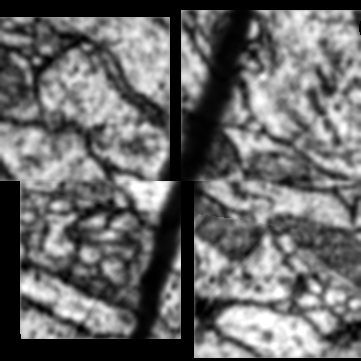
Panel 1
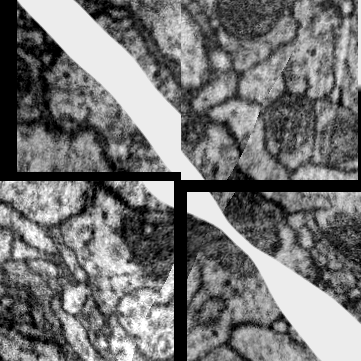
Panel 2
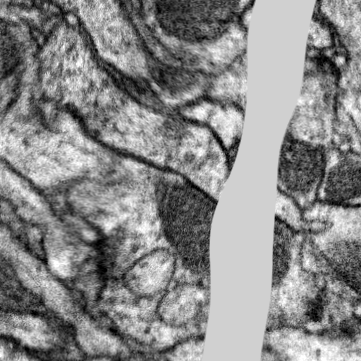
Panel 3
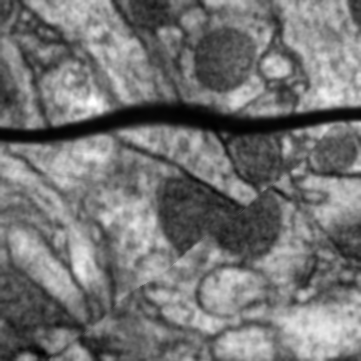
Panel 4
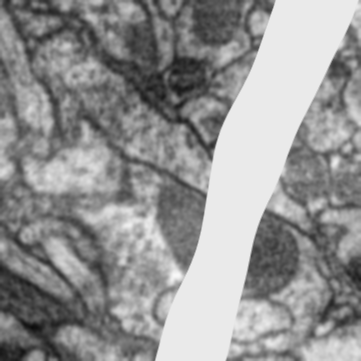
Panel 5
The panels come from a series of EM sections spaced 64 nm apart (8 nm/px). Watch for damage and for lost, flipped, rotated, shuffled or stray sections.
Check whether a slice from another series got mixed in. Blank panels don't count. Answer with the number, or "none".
none

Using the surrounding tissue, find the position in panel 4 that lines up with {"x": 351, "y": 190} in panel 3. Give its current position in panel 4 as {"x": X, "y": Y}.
{"x": 341, "y": 159}

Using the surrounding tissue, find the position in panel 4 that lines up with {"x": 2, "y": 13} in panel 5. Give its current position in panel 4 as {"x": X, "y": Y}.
{"x": 9, "y": 40}

